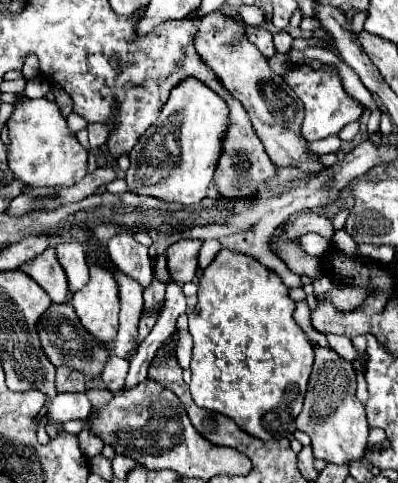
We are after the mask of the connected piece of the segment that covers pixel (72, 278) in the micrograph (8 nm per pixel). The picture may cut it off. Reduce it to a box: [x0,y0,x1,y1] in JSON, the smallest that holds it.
[55,243,89,293]

